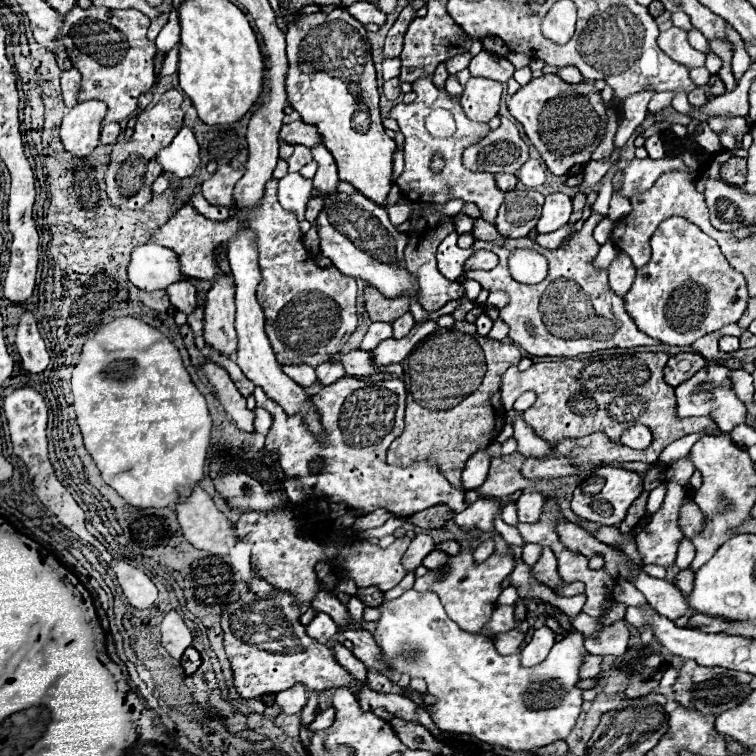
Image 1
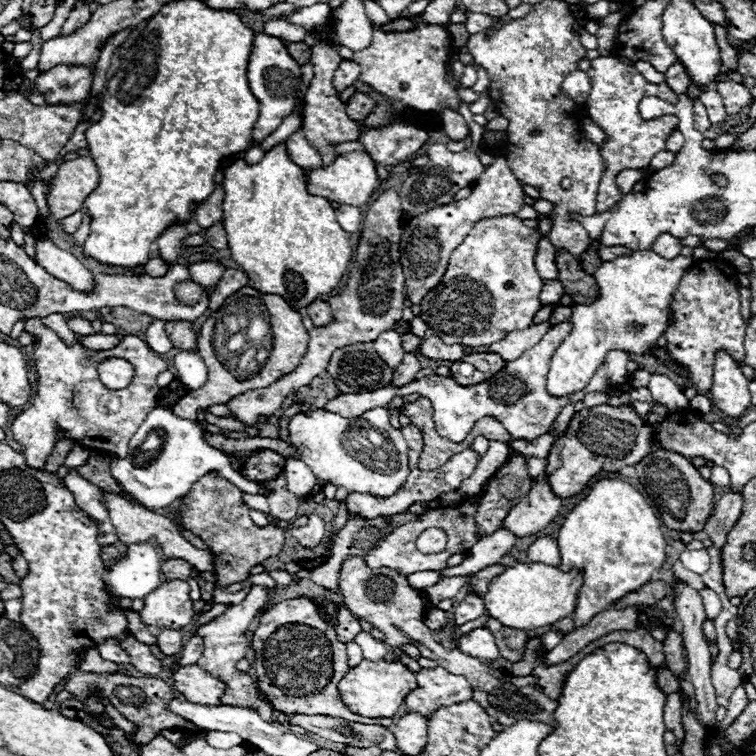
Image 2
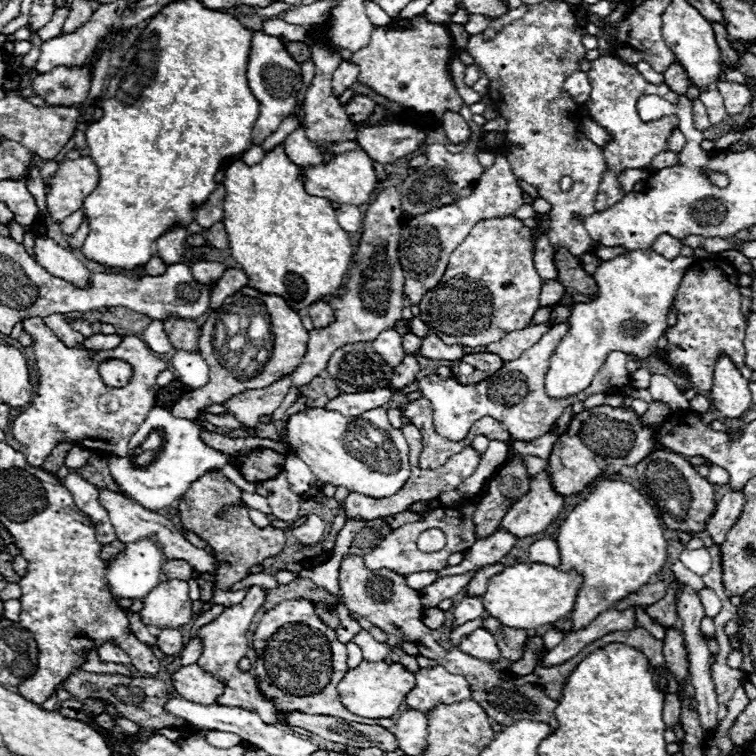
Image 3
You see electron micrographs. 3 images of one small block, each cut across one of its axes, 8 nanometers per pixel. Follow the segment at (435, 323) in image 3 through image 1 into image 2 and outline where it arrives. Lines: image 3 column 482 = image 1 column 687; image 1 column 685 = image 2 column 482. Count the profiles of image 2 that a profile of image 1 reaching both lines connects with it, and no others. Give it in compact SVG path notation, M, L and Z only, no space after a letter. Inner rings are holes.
M496 216L482 218L474 224L464 242L452 252L448 270L440 280L436 290L430 290L420 302L420 318L428 324L430 332L440 336L446 344L464 344L464 346L490 346L506 338L514 330L526 330L532 326L536 312L542 308L540 292L544 280L536 272L534 258L538 250L540 234L536 228L528 228L516 216Z

